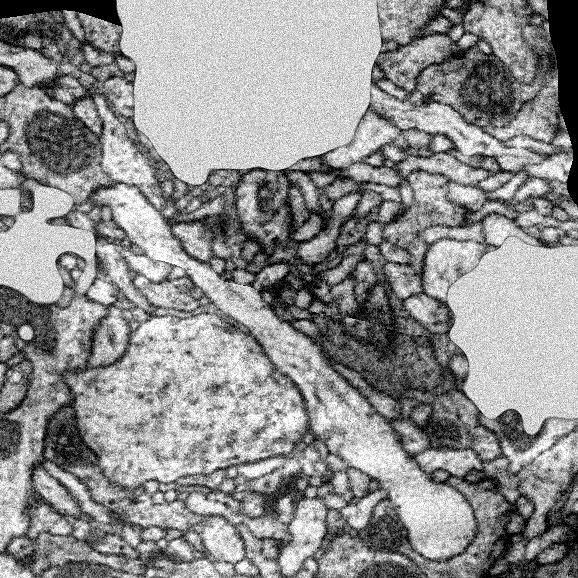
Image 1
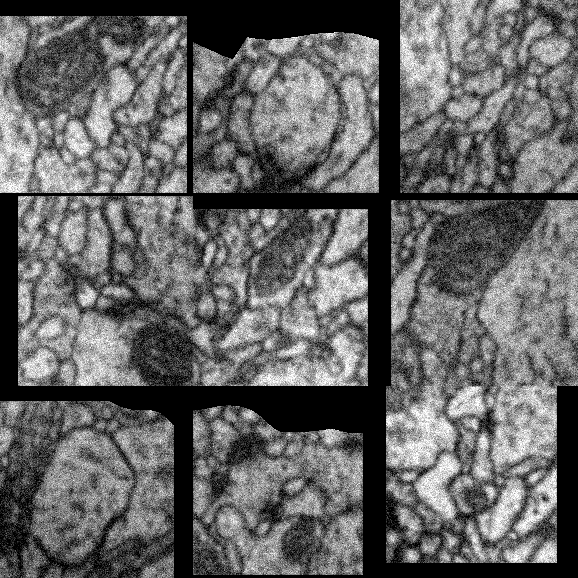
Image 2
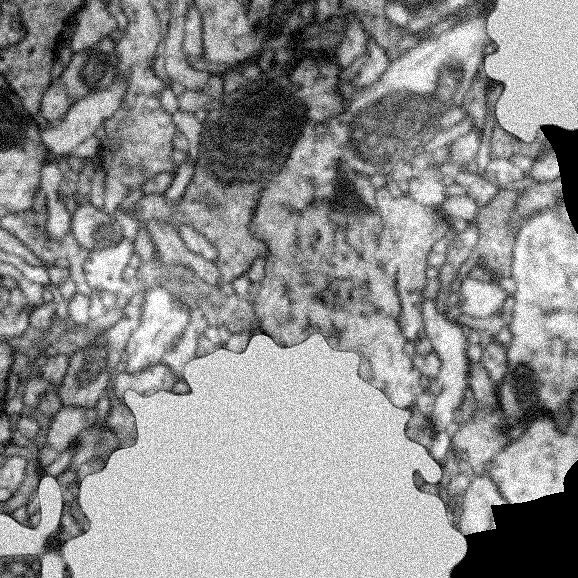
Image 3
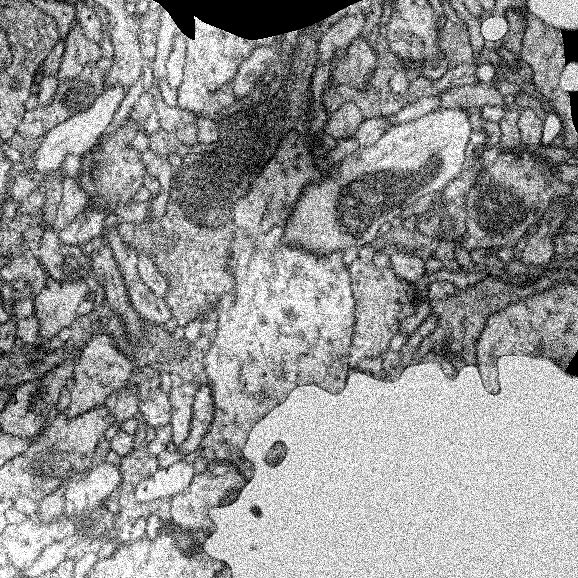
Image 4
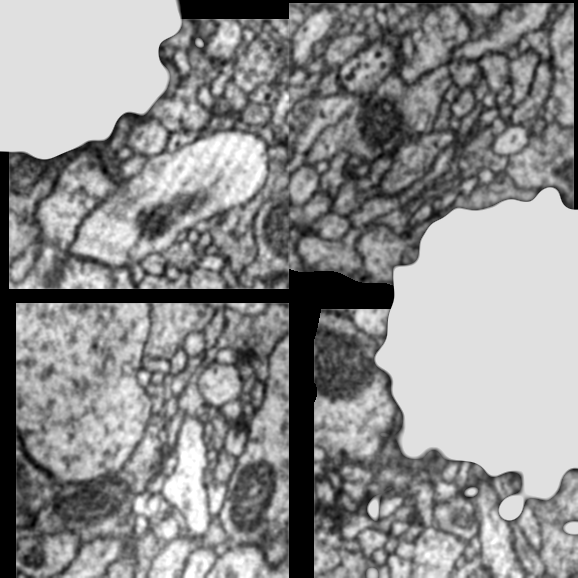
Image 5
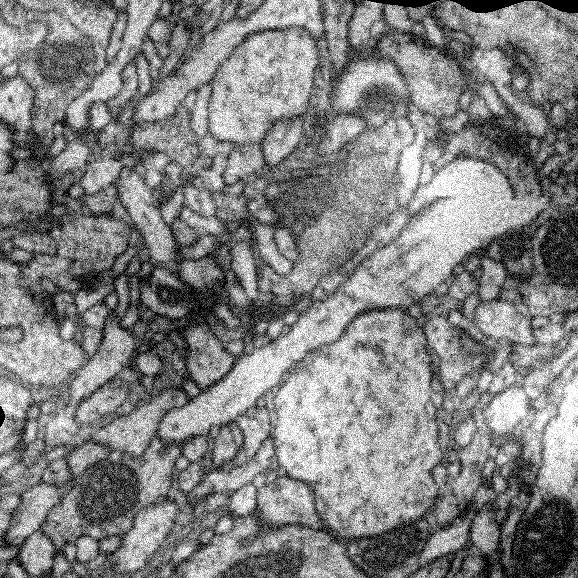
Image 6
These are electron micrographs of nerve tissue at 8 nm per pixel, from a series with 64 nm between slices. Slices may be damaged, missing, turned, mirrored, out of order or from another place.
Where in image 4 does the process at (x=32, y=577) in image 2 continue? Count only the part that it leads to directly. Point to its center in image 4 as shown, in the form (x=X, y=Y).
(x=176, y=61)

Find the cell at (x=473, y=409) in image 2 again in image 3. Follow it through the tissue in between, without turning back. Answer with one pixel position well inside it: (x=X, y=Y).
(x=81, y=121)

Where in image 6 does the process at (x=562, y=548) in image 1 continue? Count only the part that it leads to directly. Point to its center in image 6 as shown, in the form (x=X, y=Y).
(x=519, y=80)

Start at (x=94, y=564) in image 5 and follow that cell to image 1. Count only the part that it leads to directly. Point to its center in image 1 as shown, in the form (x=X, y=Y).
(x=61, y=500)

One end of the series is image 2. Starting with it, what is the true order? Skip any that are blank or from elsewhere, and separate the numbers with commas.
2, 3, 4, 5, 6, 1

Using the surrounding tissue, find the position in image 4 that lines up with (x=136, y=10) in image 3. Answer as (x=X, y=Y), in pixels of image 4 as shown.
(x=123, y=44)

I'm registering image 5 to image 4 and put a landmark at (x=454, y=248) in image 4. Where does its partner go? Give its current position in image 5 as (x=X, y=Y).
(x=247, y=265)

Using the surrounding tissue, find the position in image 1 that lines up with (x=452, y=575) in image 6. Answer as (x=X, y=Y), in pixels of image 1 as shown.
(x=52, y=509)

